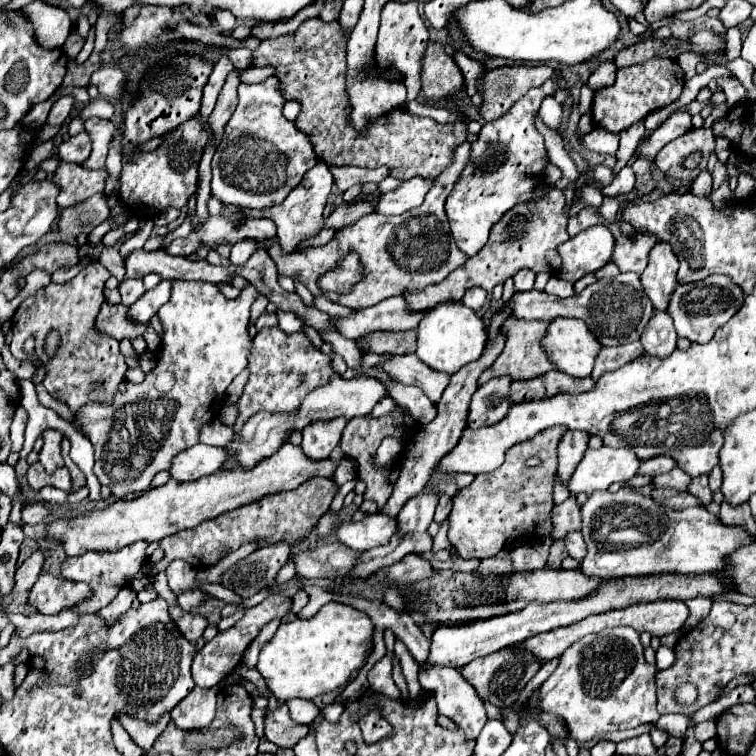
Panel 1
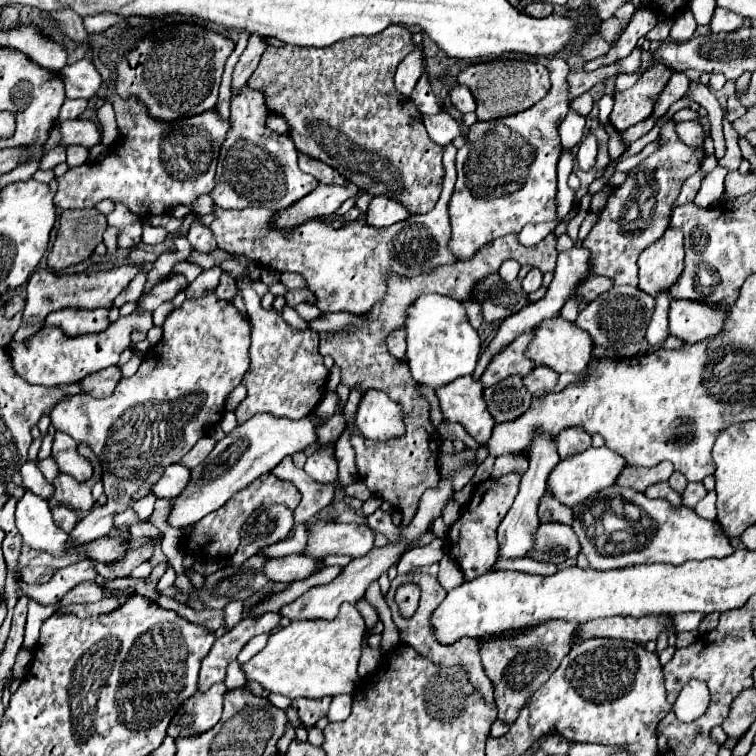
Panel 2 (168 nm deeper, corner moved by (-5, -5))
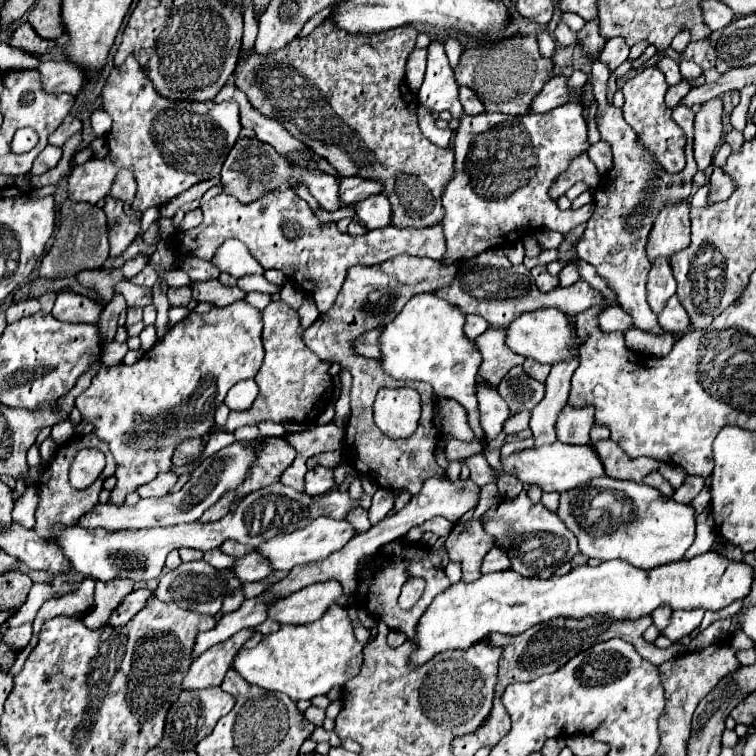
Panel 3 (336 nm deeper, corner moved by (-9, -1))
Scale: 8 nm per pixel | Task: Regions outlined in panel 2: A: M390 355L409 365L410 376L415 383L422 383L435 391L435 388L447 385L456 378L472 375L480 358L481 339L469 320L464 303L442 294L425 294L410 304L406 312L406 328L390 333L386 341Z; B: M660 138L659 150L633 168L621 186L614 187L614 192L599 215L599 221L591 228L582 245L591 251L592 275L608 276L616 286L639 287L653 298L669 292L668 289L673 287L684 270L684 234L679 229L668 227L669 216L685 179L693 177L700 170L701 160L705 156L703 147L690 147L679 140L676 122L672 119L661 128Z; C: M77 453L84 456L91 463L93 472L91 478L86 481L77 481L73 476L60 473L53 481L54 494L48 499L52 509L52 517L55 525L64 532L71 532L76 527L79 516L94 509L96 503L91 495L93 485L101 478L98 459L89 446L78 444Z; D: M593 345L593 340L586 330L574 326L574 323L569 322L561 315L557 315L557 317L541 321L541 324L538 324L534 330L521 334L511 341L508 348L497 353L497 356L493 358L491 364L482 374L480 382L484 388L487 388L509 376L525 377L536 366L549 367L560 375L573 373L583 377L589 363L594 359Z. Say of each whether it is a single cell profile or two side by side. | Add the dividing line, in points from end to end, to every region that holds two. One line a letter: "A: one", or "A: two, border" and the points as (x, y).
A: two, border (404, 329), (405, 353), (403, 361)
B: two, border (668, 227), (658, 239), (638, 256), (638, 286)
C: two, border (52, 509), (62, 504), (70, 507), (79, 515)
D: two, border (534, 330), (532, 340), (525, 349), (525, 354), (536, 365)

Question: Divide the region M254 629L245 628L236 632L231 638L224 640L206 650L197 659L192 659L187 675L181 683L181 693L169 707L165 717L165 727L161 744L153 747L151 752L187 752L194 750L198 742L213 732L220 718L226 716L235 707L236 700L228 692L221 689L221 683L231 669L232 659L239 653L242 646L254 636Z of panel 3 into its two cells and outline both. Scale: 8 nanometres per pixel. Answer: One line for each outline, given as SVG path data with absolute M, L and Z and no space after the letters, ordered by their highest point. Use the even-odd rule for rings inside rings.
M245 628L206 650L197 659L192 659L187 675L181 683L184 690L202 690L221 687L223 679L231 669L232 659L242 646L254 636L254 629Z
M211 687L202 690L184 690L179 693L177 700L169 707L165 717L165 727L161 744L153 747L151 752L187 752L194 750L198 742L213 732L220 718L226 716L235 707L236 700L221 687Z

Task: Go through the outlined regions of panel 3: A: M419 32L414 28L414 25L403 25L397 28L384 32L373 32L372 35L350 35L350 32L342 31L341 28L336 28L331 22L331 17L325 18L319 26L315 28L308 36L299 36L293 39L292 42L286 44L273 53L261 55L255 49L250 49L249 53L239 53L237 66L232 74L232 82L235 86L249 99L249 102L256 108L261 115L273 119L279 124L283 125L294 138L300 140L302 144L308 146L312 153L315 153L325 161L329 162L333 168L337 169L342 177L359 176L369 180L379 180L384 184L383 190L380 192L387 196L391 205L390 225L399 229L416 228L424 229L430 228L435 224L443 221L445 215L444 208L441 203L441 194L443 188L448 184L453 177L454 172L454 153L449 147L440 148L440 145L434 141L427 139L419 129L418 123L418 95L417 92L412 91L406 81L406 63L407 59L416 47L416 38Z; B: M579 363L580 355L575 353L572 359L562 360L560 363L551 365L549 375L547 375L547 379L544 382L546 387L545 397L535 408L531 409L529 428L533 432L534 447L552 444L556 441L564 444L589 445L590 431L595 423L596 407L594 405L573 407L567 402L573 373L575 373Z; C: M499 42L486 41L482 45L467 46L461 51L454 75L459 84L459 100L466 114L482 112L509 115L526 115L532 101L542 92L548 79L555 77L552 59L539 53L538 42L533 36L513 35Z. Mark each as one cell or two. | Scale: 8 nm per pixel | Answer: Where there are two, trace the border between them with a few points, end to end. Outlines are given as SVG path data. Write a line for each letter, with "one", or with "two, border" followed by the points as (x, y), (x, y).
A: one
B: two, border (567, 402), (556, 417), (555, 437), (557, 440)
C: two, border (460, 87), (466, 85), (471, 89), (486, 110)

